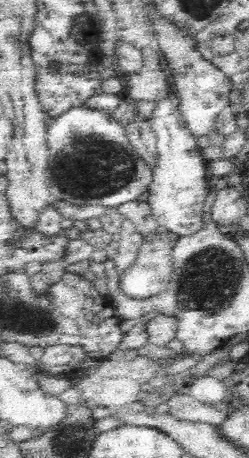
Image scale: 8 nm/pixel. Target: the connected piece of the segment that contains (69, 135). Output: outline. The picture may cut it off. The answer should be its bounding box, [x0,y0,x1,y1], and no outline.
[46,105,153,210]

